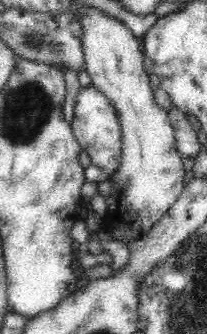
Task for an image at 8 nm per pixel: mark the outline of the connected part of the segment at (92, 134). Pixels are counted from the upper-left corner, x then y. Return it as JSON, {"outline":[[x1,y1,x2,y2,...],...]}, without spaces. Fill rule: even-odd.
{"outline":[[92,84,79,89,71,128,75,138,79,141,80,148,90,156,90,164,101,168,101,170,107,172,108,178,112,178,119,166,121,127,119,127,119,121,117,120,117,111,113,110,113,105,111,105,109,98]]}

